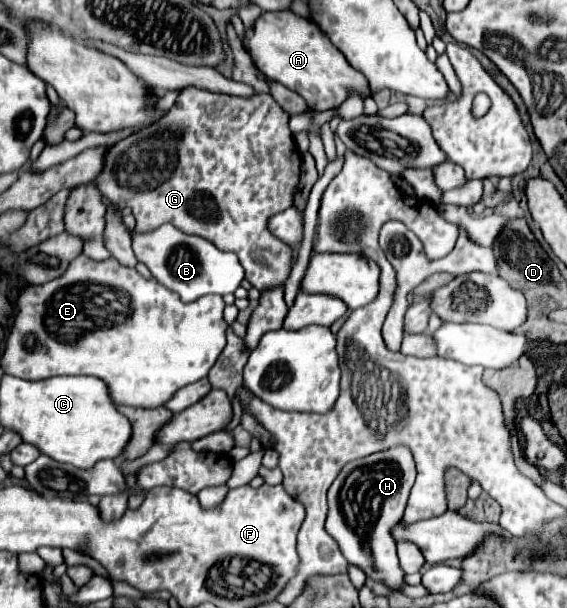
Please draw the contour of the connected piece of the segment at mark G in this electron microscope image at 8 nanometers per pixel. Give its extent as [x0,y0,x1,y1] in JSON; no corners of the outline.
[95,86,301,290]

